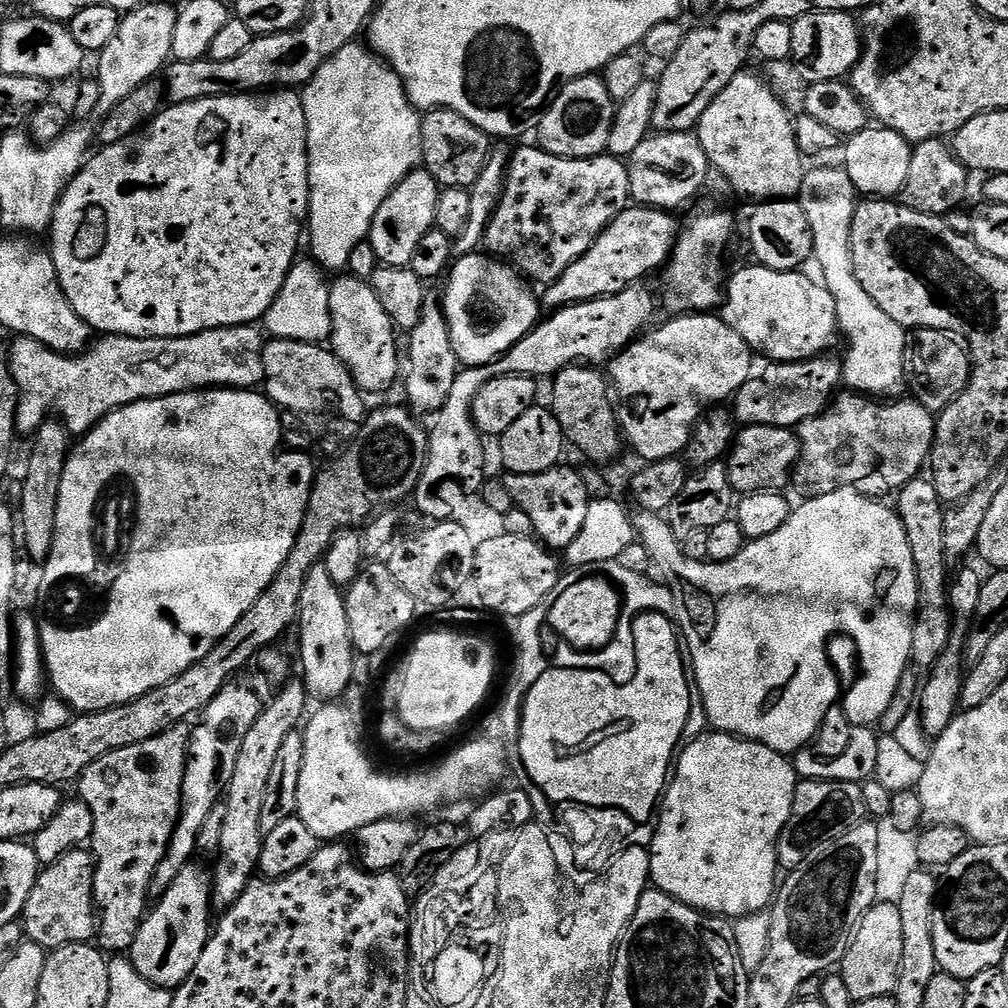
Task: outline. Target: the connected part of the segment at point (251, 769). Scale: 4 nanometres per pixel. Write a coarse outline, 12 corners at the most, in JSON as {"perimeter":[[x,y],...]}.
{"perimeter":[[289,683],[250,726],[228,779],[212,876],[220,910],[260,863],[282,742],[310,697]]}

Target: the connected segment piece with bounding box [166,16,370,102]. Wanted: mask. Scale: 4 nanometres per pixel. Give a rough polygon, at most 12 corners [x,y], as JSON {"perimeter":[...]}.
{"perimeter":[[369,16],[332,28],[328,44],[257,35],[228,61],[167,65],[169,101],[216,84],[240,92],[300,88],[353,43]]}

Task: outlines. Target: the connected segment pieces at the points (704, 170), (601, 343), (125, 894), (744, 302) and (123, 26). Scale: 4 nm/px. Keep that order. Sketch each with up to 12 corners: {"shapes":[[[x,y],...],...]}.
{"shapes":[[[656,132],[627,161],[637,205],[676,210],[708,180],[692,132]],[[644,282],[566,304],[504,353],[551,377],[607,365],[653,323]],[[170,727],[78,778],[98,940],[131,945],[180,820]],[[803,271],[731,273],[723,317],[772,362],[838,338],[834,298]],[[145,2],[98,56],[101,109],[169,63],[177,9]]]}

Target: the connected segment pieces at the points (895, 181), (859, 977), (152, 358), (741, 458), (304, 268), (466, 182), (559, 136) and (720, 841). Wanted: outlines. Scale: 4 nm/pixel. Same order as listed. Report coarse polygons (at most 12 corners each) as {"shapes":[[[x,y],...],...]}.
{"shapes":[[[893,128],[847,137],[842,166],[857,193],[896,198],[913,145]],[[875,903],[838,965],[853,1001],[895,993],[899,904]],[[265,333],[10,344],[17,433],[69,433],[136,400],[255,389]],[[741,427],[726,456],[740,494],[783,489],[797,433]],[[297,259],[270,310],[269,337],[331,337],[330,280]],[[448,108],[423,113],[422,164],[444,188],[470,189],[490,140]],[[603,75],[559,85],[539,147],[587,158],[608,147],[614,101]],[[723,730],[679,749],[647,853],[659,891],[760,914],[798,772]]]}

